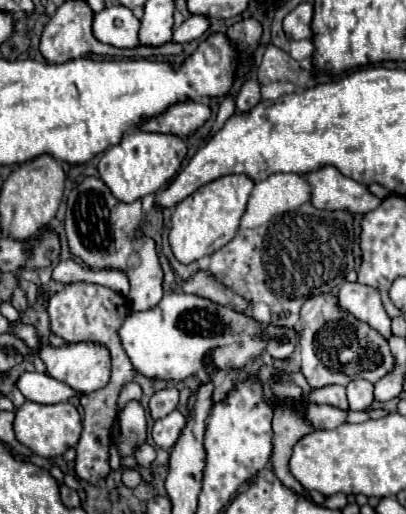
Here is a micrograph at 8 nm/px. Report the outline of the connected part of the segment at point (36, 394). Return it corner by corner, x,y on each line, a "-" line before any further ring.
39,372
21,374
17,380
17,388
21,390
21,394
27,400
39,402
39,404
57,404
57,402
69,400
71,396
77,394
67,384
55,380
47,374
39,374

